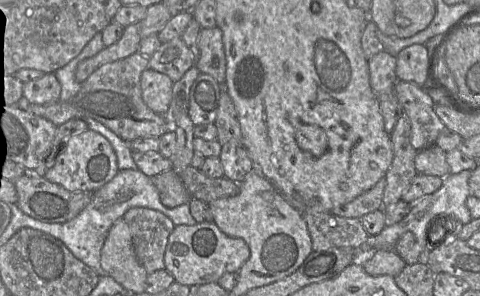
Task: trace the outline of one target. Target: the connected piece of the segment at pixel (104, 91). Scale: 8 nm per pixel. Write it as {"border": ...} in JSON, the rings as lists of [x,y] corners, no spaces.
{"border":[[[137,51],[124,59],[100,66],[86,81],[81,83],[80,90],[68,101],[35,104],[21,98],[16,103],[25,110],[51,121],[56,126],[72,119],[92,118],[126,142],[141,137],[160,138],[170,128],[170,122],[166,116],[153,112],[142,98],[141,74],[148,68],[149,57]]]}

